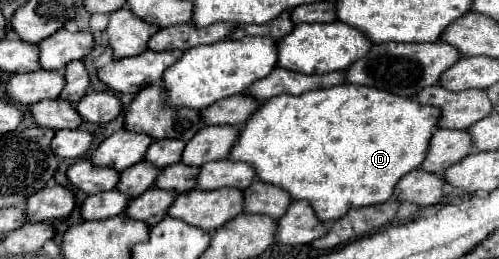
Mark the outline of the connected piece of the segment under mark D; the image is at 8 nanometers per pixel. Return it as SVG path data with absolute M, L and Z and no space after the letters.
M339 84L301 96L281 94L263 102L251 114L229 152L229 160L251 164L261 182L283 188L293 200L309 202L321 222L333 222L351 208L391 200L397 180L421 166L437 118L439 110L435 106L423 106L411 98L401 98L385 90L369 90L367 86Z

